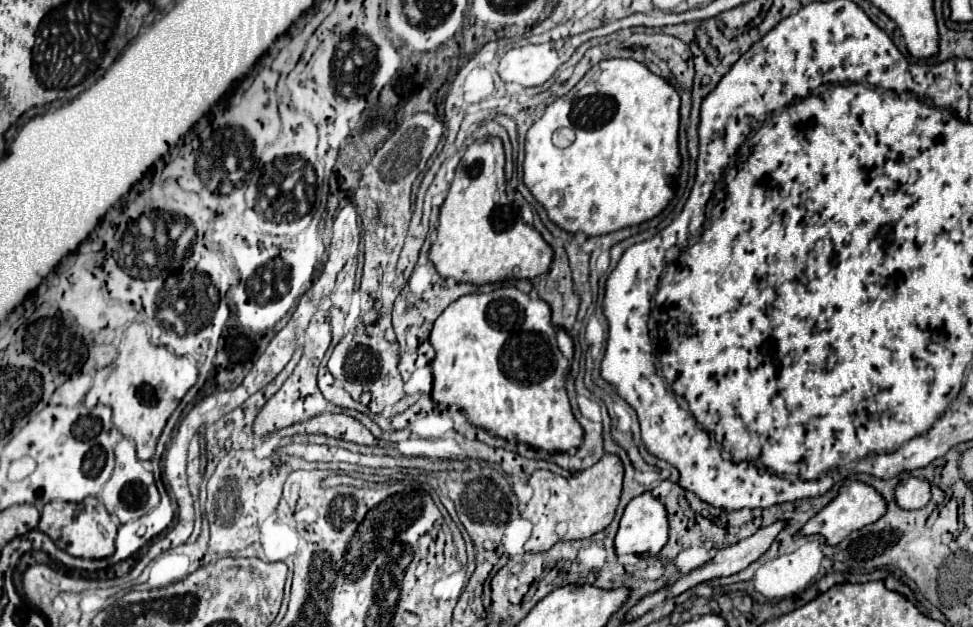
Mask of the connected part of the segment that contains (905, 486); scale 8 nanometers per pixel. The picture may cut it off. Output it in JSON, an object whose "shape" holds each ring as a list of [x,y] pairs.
{"shape":[[[906,477],[898,483],[894,491],[894,499],[898,507],[902,509],[922,509],[930,501],[930,489],[928,481],[918,479],[918,477]]]}

